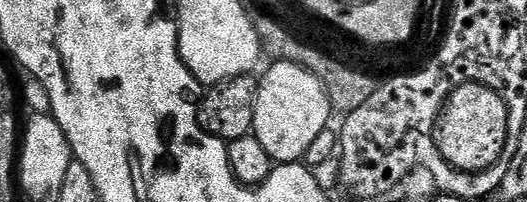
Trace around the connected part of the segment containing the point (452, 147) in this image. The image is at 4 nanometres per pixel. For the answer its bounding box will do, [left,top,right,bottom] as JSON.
[435,83,511,174]

